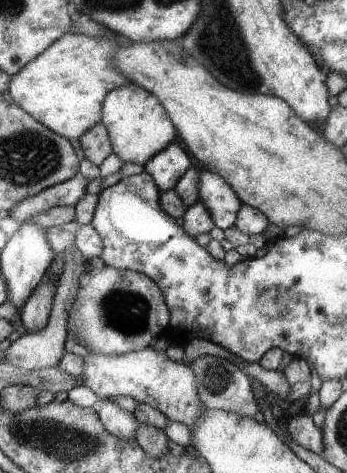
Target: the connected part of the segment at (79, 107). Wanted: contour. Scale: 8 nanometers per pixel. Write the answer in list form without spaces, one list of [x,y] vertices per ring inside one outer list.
[[[66,33],[11,76],[9,93],[16,104],[46,128],[68,140],[76,140],[104,118],[102,103],[115,88],[130,83],[114,62],[113,56],[124,46],[116,37],[92,37]]]

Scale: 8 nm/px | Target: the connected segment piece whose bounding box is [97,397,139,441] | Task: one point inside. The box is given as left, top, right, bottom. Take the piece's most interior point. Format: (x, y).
(119, 422)

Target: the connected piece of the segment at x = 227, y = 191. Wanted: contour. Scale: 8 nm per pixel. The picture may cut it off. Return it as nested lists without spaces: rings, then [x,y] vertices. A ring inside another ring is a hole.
[[[210,169],[199,171],[198,196],[206,207],[215,226],[220,230],[230,228],[243,205],[237,192],[217,172]]]

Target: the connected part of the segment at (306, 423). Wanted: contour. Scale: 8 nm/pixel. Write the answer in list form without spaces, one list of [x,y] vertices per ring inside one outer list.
[[[305,412],[286,419],[287,434],[292,441],[312,452],[322,455],[325,442],[322,442],[322,432],[316,428],[312,418]]]

